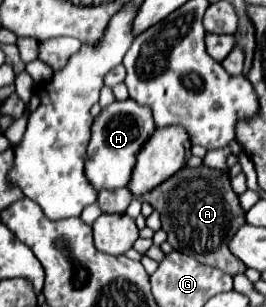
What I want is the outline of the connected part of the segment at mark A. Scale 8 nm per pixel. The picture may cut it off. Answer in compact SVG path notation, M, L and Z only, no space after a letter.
M205 165L195 169L183 167L171 179L163 181L153 191L143 193L139 199L147 201L155 211L159 211L163 231L167 233L167 241L173 249L183 251L193 259L217 267L229 275L237 275L247 269L237 263L227 247L231 235L245 223L245 211L239 207L239 199L231 191L227 175L221 175Z

